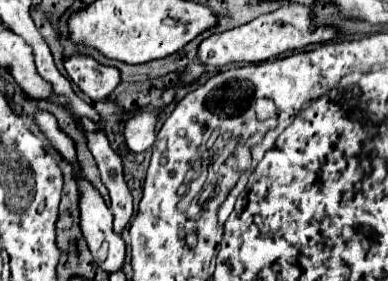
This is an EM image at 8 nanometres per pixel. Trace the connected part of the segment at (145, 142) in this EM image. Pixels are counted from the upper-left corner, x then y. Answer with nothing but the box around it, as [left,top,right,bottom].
[124,113,156,153]

